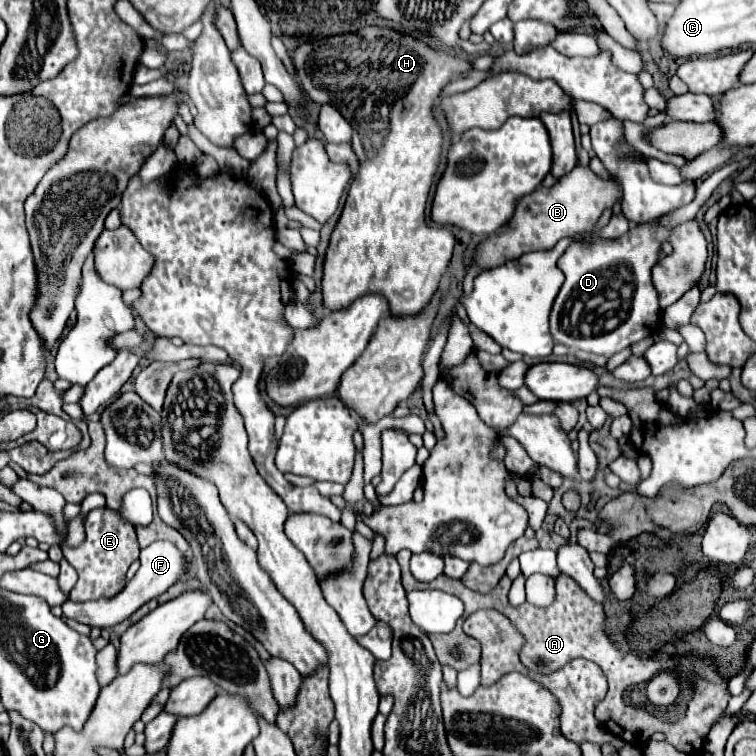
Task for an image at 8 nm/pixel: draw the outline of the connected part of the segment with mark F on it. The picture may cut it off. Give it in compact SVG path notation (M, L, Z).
M156 541L144 549L140 549L140 569L134 575L132 581L126 583L126 587L112 599L100 599L100 601L86 601L86 603L74 603L74 601L66 601L62 605L62 611L68 619L76 619L80 623L86 623L90 627L110 627L116 625L124 619L128 619L136 609L140 609L146 601L162 595L168 587L172 587L174 583L178 583L184 573L190 567L190 559L170 541Z

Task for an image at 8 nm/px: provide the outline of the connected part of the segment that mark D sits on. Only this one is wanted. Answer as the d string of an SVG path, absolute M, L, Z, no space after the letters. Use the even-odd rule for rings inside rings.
M650 221L612 241L592 239L570 245L558 259L558 267L566 275L566 281L552 307L550 329L554 343L610 359L632 343L650 337L660 325L658 293L652 285L650 271L658 261L660 241L666 241L668 233L668 229ZM622 265L626 265L626 301L622 301L624 279L618 273Z

